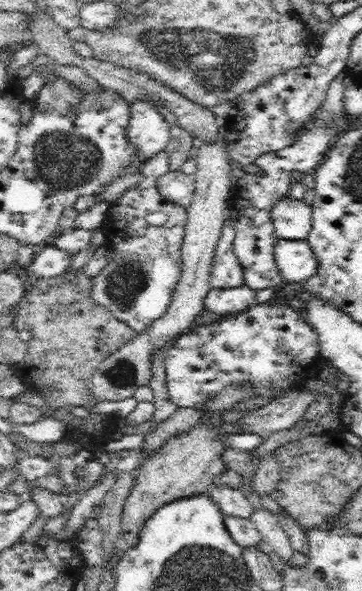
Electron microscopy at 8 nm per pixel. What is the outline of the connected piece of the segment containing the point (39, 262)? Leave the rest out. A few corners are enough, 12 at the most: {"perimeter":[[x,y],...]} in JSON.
{"perimeter":[[52,243],[37,249],[30,277],[69,272],[75,256]]}

